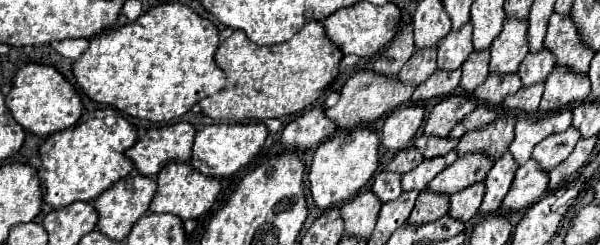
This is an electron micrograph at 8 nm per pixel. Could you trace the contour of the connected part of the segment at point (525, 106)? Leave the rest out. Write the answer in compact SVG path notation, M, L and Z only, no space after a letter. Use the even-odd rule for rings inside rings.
M532 85L530 89L522 87L522 89L518 89L518 93L506 97L502 107L504 107L504 111L516 111L516 113L534 115L538 111L542 91L544 91L544 85Z

